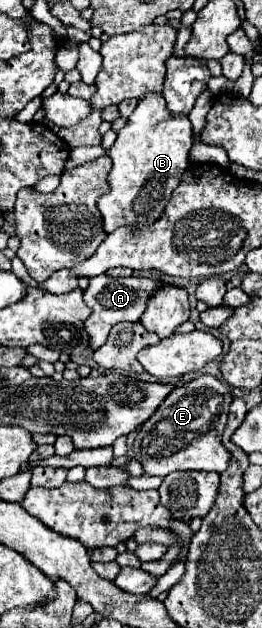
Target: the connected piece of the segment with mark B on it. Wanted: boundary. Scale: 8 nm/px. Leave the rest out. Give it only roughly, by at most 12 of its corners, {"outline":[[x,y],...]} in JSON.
{"outline":[[138,102],[108,150],[106,234],[162,216],[188,170],[190,120]]}

